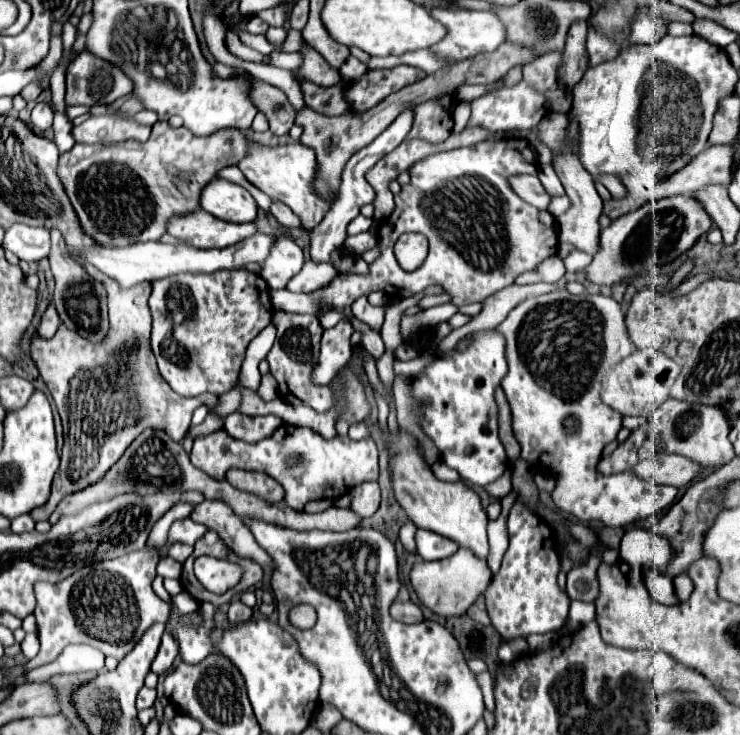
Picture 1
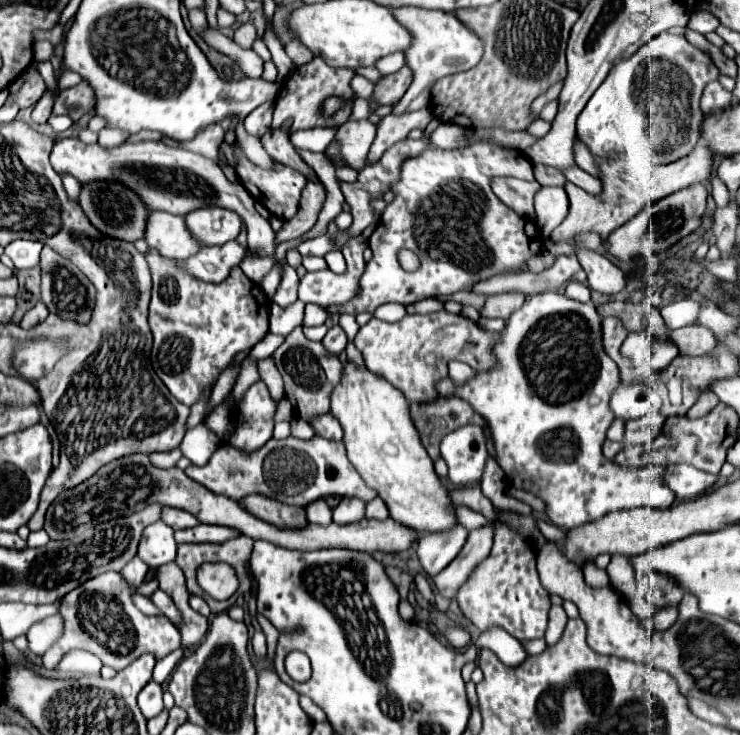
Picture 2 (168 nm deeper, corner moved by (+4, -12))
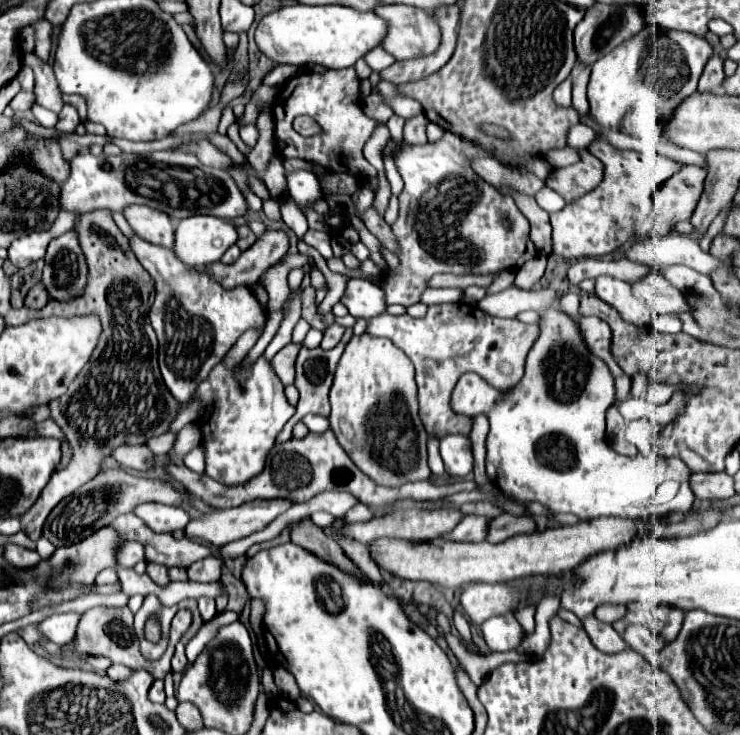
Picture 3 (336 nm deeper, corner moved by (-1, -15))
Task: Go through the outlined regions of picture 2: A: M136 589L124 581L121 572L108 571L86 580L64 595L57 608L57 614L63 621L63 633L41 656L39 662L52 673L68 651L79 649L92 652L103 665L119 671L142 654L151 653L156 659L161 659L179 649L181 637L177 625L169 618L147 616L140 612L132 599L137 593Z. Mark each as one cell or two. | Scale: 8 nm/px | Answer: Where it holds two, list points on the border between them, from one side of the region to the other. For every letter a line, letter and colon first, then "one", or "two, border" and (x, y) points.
A: one

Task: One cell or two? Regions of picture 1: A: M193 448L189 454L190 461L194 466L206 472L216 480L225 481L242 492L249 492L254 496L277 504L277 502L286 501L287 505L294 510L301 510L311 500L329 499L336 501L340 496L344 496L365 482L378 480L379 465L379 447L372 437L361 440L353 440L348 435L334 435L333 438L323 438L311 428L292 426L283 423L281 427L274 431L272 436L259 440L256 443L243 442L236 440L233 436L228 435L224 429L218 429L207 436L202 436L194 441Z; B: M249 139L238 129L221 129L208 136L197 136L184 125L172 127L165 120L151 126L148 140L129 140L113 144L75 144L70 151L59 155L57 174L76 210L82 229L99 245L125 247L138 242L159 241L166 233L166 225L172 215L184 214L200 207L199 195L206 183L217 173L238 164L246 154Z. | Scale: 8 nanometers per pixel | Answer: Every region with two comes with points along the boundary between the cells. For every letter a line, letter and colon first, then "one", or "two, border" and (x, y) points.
A: two, border (226, 481), (226, 474), (232, 468), (264, 472), (273, 477), (282, 486), (286, 500)
B: one

